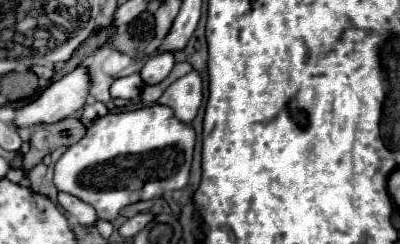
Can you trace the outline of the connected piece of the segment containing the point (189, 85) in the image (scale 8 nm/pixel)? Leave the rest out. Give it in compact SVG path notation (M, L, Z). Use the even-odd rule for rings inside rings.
M196 70L170 84L164 90L164 94L156 100L156 104L172 108L174 116L184 124L190 124L194 120L200 102L202 102L202 80Z

